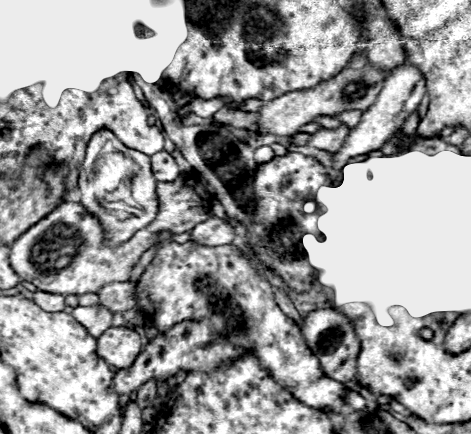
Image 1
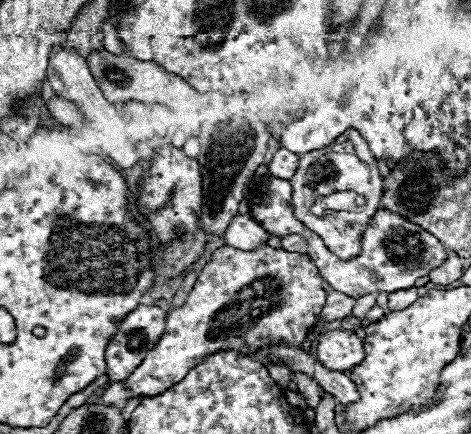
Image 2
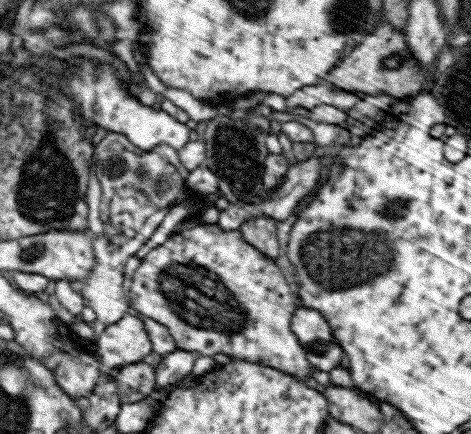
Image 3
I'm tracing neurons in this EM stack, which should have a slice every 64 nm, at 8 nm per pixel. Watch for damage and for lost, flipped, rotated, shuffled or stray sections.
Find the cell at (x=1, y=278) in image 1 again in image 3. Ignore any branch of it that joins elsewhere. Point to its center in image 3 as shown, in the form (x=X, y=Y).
(x=34, y=283)

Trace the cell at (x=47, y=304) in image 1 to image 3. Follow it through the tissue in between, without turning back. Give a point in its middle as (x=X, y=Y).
(x=73, y=301)

